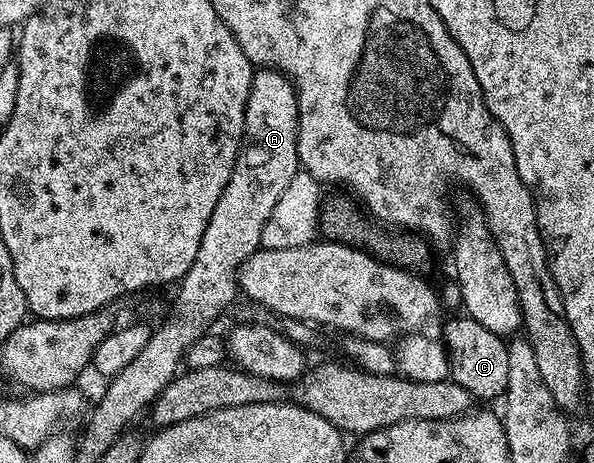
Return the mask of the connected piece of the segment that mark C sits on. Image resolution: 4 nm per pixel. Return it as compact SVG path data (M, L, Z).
M460 315L460 317L451 317L444 323L441 344L447 350L447 362L451 368L450 380L461 383L461 387L465 387L465 391L469 391L472 398L479 400L480 397L483 401L491 401L494 397L502 398L506 394L509 383L509 351L504 338L489 331L489 327L481 327L477 319Z

